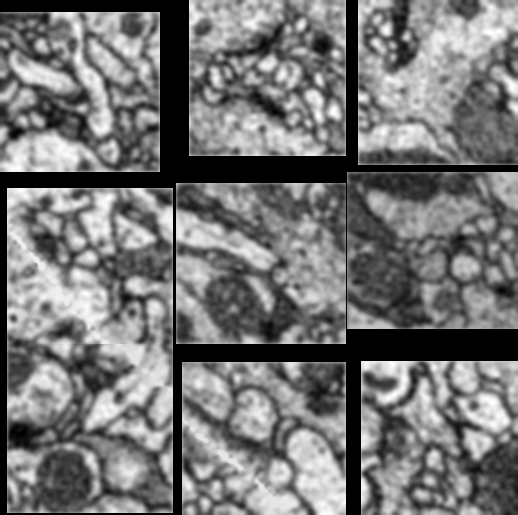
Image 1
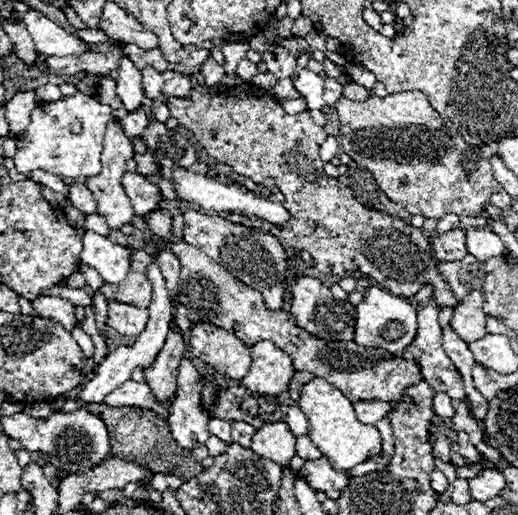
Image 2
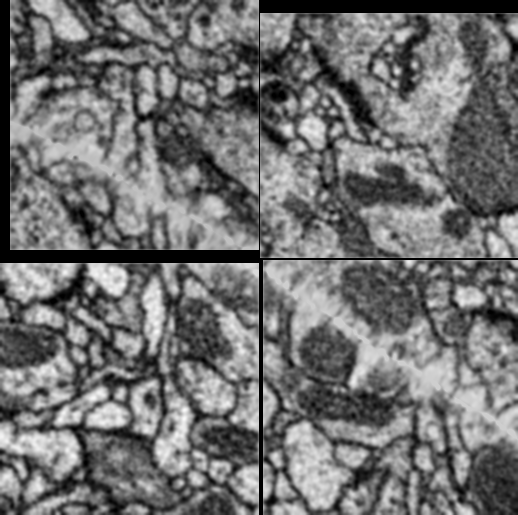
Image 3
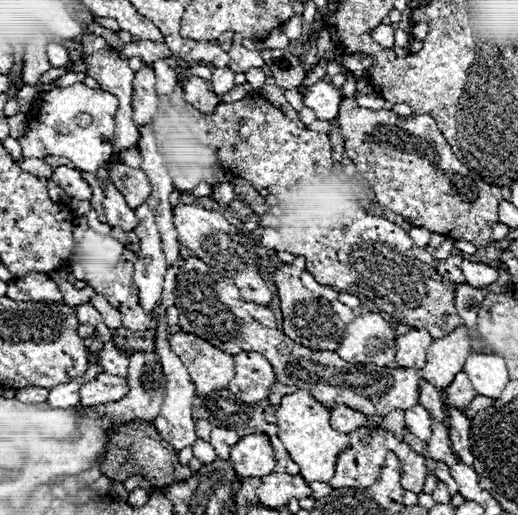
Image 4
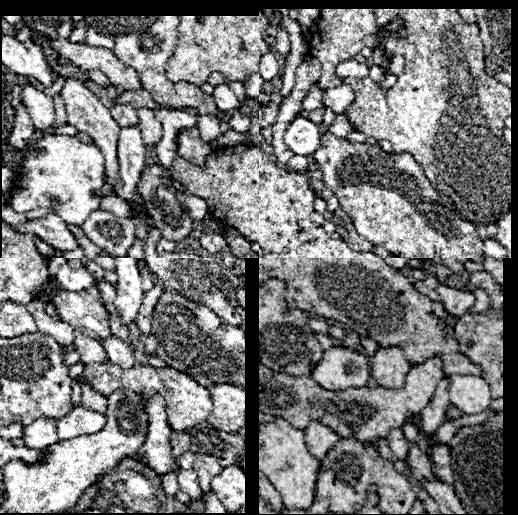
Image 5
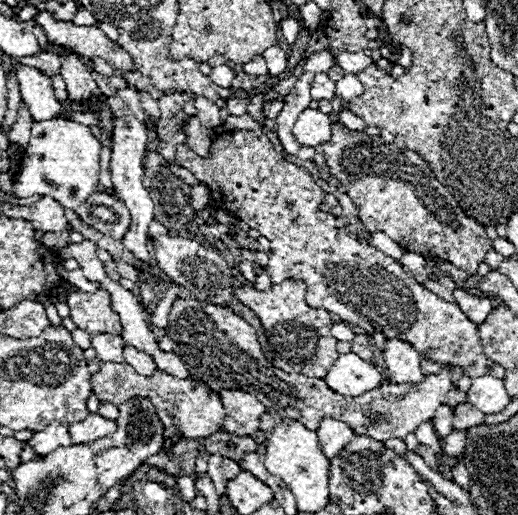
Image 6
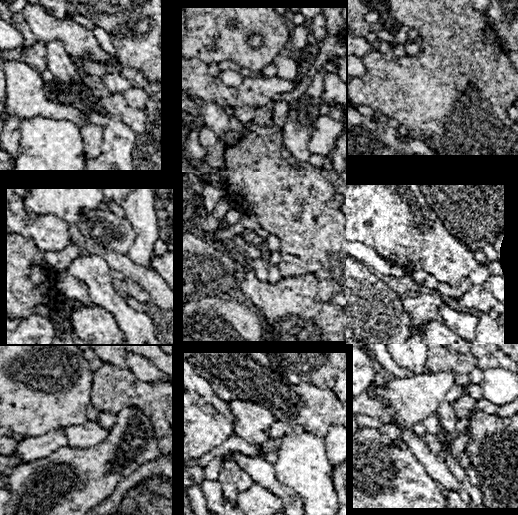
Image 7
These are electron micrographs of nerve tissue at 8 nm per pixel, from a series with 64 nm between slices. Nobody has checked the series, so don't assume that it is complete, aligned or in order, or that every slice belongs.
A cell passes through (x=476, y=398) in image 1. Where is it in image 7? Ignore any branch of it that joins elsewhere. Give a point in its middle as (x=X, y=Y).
(x=501, y=386)

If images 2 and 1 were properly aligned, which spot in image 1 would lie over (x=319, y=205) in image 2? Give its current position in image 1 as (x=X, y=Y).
(x=304, y=248)

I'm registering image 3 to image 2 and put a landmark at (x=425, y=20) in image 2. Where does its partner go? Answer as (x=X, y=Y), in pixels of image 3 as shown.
(x=434, y=76)

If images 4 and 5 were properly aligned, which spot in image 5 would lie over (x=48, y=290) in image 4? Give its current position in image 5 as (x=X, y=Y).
(x=25, y=325)

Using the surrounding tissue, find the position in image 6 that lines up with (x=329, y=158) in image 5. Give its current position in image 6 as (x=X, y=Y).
(x=336, y=149)

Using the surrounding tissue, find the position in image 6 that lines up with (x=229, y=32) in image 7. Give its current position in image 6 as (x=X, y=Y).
(x=220, y=25)

